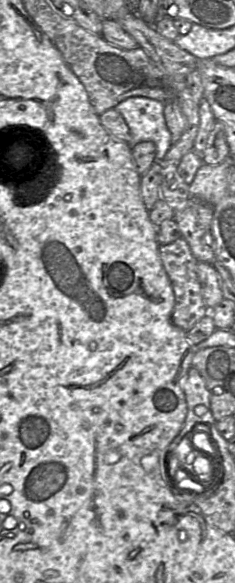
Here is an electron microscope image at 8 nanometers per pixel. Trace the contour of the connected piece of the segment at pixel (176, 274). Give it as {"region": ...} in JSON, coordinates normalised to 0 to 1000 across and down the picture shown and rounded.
{"region":[[[766,407],[728,419],[681,420],[677,437],[694,458],[728,482],[745,508],[732,551],[745,559],[796,569],[889,537],[838,473],[843,448],[821,439],[800,417],[779,407]]]}

